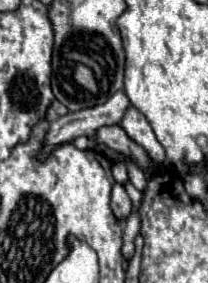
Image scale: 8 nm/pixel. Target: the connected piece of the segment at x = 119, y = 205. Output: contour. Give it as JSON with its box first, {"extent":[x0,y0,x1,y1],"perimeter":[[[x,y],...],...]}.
{"extent":[110,184,132,220],"perimeter":[[[114,184],[112,186],[112,198],[110,198],[110,206],[112,206],[112,212],[116,218],[120,220],[126,220],[126,216],[130,216],[130,210],[132,210],[132,202],[124,190],[122,184]]]}

